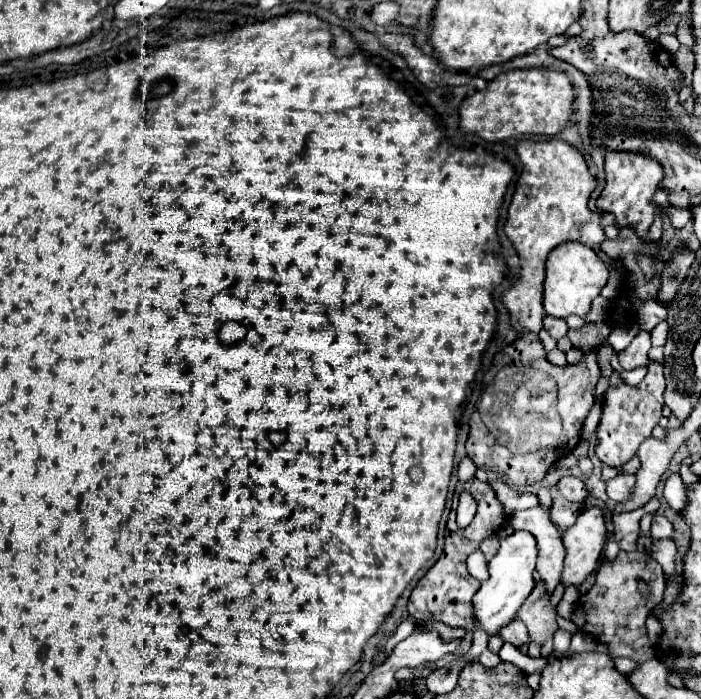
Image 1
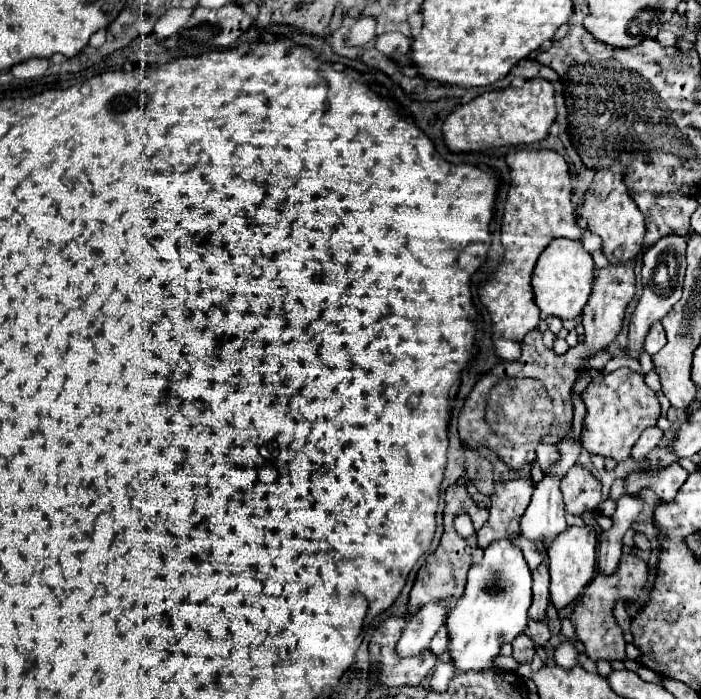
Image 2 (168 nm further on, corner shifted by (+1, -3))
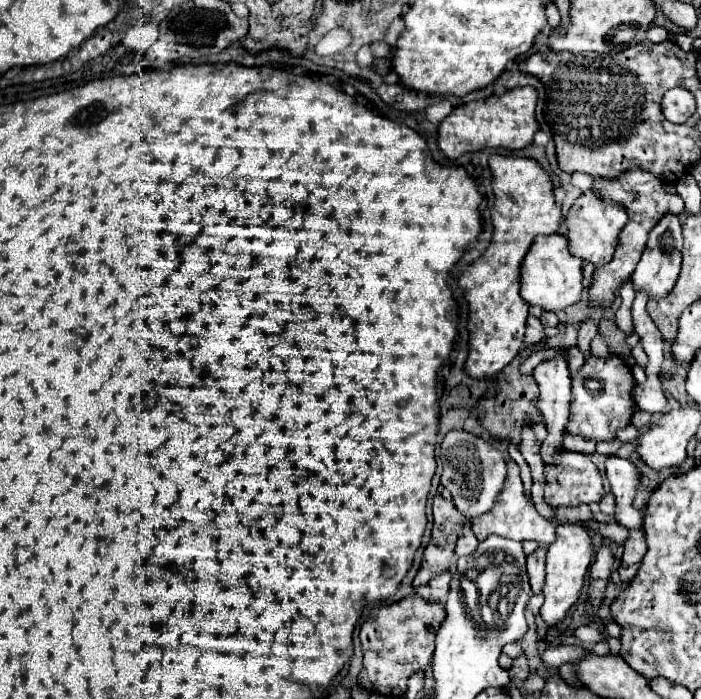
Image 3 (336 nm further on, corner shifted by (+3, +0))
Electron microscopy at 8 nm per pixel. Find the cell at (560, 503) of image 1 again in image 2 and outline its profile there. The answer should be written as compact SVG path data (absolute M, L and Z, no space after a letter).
M537 445L537 463L541 465L543 471L547 471L551 465L555 465L555 461L561 459L561 453L555 445Z

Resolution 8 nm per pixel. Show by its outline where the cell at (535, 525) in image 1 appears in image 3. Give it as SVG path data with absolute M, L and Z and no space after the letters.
M557 354L551 360L543 360L535 372L535 382L539 386L539 400L537 400L537 410L543 414L547 422L547 438L543 440L541 446L541 458L543 462L553 462L553 454L563 448L563 436L565 436L565 420L569 420L569 402L571 402L571 376L567 368L565 354Z

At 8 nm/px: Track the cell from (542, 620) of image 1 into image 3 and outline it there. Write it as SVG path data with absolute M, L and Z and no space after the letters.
M539 544L539 548L527 556L527 574L529 574L531 590L533 590L535 594L543 590L543 578L545 578L545 552L547 552L547 546L545 546L545 544Z

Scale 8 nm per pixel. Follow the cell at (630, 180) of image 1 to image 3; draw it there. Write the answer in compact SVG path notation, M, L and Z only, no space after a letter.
M591 190L585 192L583 196L577 198L577 202L571 206L565 218L567 226L567 240L569 240L569 250L573 256L591 262L595 268L611 262L613 252L617 248L617 238L621 232L621 226L625 226L627 214L623 206L617 204L605 204L601 198L597 198Z

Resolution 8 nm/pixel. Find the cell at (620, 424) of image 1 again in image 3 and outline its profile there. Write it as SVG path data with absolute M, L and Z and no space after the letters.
M589 354L585 364L573 374L573 388L571 388L571 408L569 408L569 422L565 430L571 434L579 434L587 440L613 440L619 428L625 428L631 422L635 412L635 400L631 396L631 388L635 386L635 378L631 368L619 358L599 358Z

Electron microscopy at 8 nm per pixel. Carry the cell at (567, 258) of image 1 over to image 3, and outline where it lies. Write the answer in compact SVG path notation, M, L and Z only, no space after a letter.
M561 234L537 236L521 262L521 298L527 304L541 306L549 312L567 308L581 300L583 292L583 272L581 260L573 258L567 248L567 238Z

